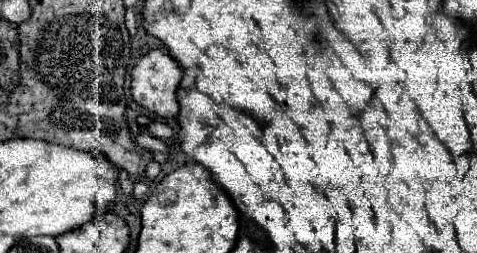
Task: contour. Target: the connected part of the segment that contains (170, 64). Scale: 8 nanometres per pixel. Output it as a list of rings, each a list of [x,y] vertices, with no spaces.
[[[153,49],[147,55],[143,55],[131,71],[131,97],[137,105],[141,105],[149,113],[155,113],[157,117],[163,117],[163,119],[173,119],[179,113],[177,85],[181,77],[183,77],[183,71],[177,65],[177,61],[173,61],[173,57],[169,57],[163,49]]]

